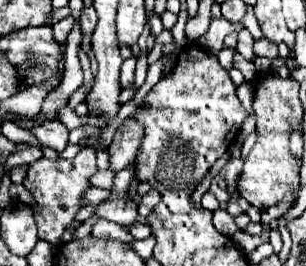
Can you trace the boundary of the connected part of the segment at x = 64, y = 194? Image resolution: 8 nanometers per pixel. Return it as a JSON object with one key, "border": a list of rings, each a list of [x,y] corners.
{"border":[[[84,147],[74,159],[52,160],[42,157],[30,164],[24,187],[34,195],[34,217],[38,225],[38,237],[58,247],[64,229],[74,221],[80,209],[80,197],[90,187],[90,177],[96,173],[96,149]]]}

